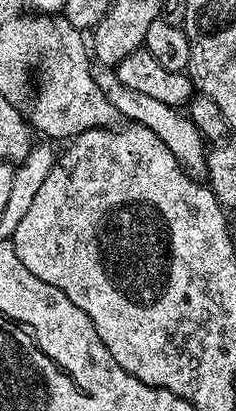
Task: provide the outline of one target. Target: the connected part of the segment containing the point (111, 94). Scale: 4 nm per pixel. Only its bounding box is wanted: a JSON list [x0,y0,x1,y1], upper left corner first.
[91,64,207,180]

